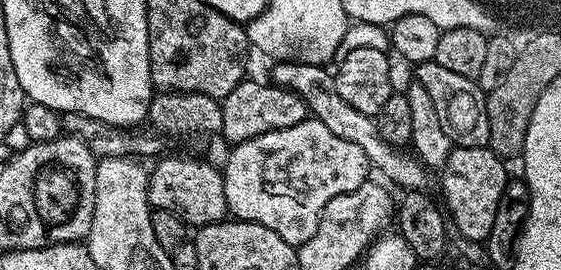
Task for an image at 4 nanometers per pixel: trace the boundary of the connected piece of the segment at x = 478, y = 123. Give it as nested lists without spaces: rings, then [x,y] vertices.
[[[420,61],[413,66],[413,80],[418,82],[428,91],[433,106],[440,119],[441,127],[447,132],[448,139],[454,147],[487,147],[490,144],[490,132],[488,131],[488,111],[486,110],[487,94],[478,86],[477,80],[464,75],[456,75],[456,71],[447,71],[435,61]]]

